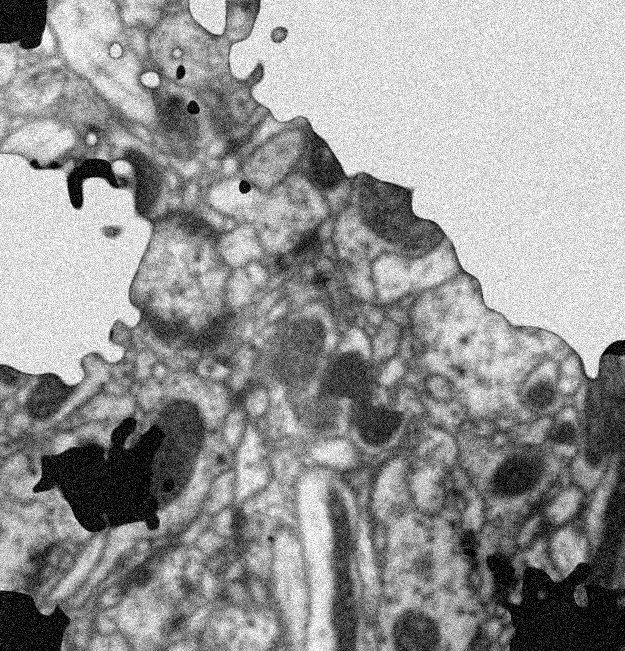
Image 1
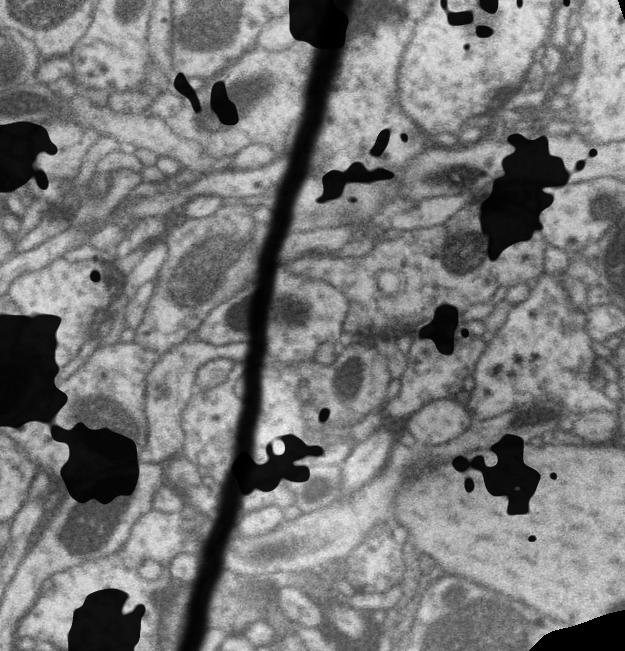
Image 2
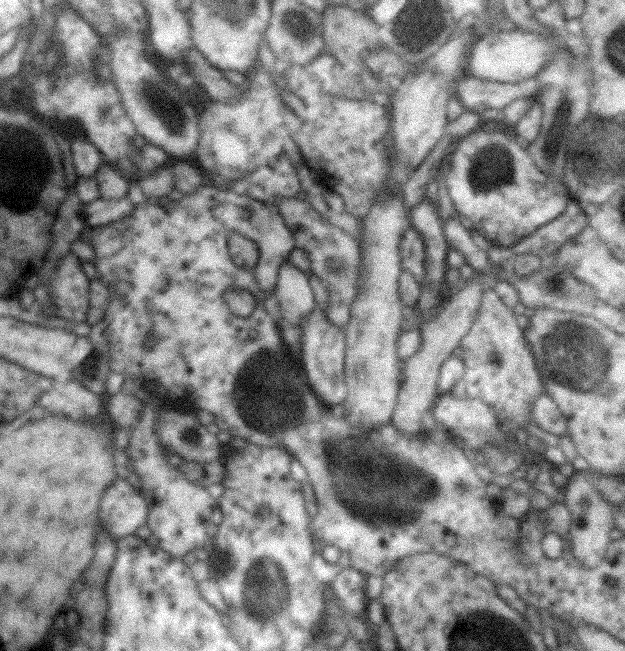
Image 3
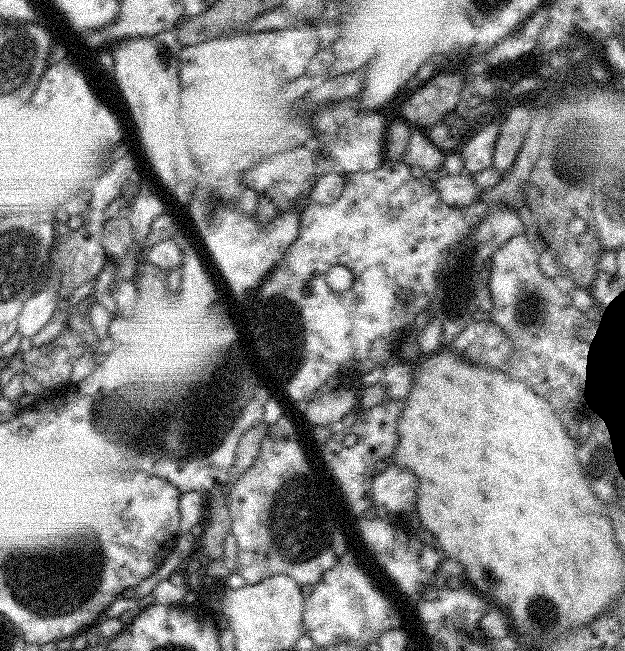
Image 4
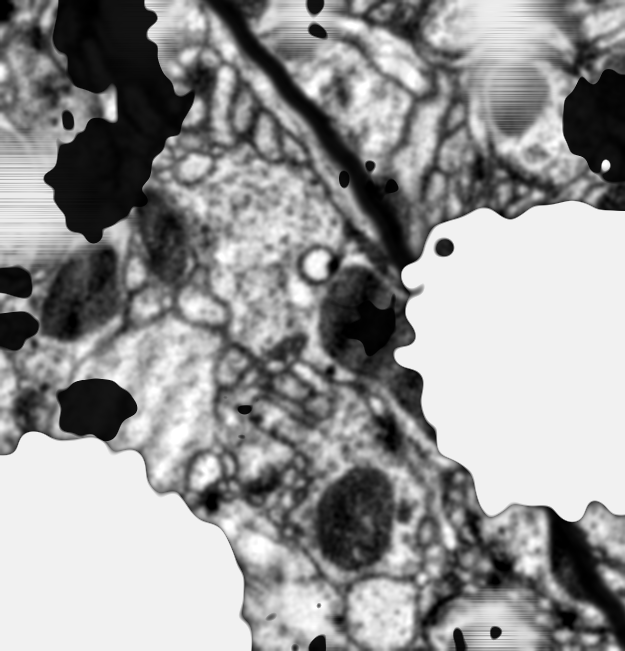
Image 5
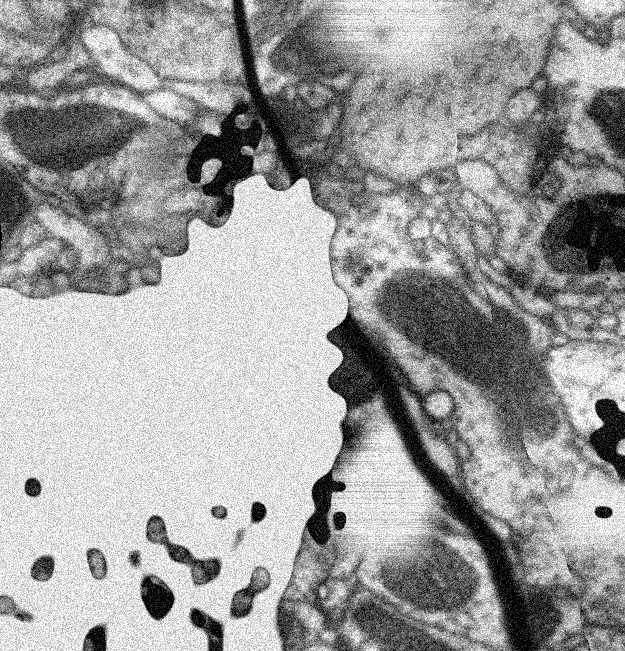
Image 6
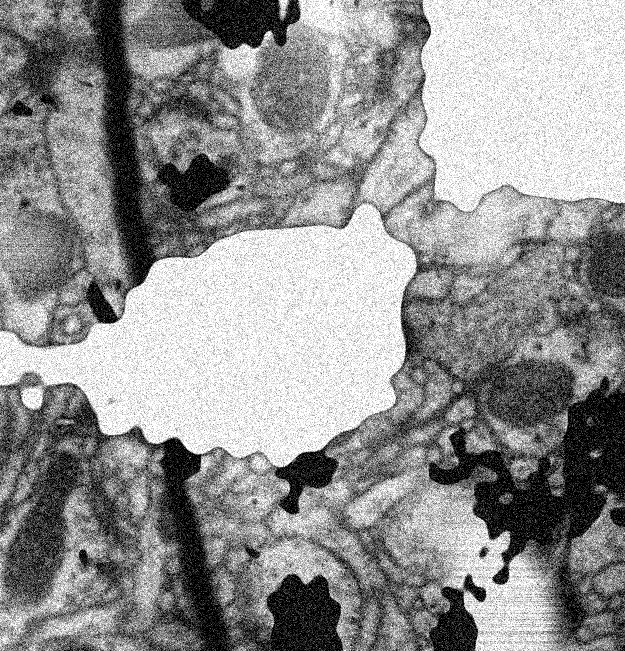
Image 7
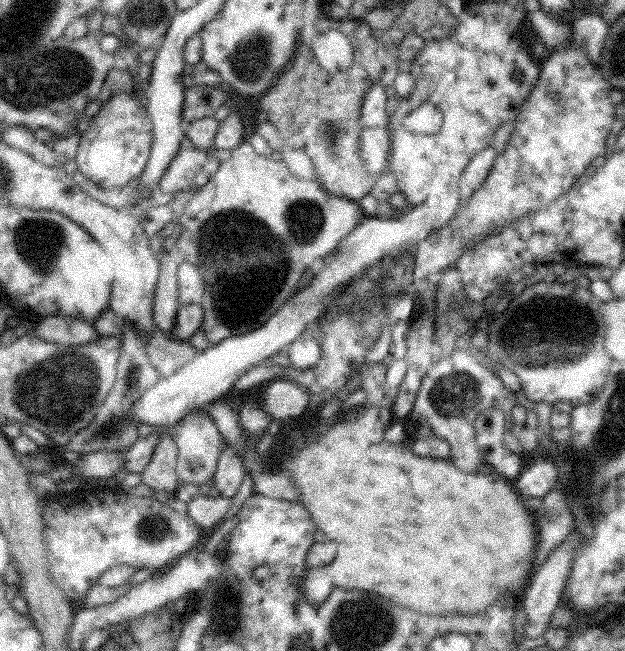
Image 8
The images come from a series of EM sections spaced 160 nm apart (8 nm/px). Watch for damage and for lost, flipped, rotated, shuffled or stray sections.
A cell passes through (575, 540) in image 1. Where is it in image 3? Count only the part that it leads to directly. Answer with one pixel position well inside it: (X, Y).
(123, 510)

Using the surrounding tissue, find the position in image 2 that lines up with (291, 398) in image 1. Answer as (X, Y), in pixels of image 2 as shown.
(235, 233)

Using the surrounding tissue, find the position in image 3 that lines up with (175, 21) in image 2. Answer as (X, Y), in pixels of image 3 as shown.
(588, 334)

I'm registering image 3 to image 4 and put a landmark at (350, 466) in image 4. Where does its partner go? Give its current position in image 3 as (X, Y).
(176, 497)

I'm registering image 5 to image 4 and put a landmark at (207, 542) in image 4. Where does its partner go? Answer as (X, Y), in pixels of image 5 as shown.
(442, 539)

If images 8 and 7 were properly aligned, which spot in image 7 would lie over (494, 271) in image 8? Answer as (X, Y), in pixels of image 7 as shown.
(359, 143)

